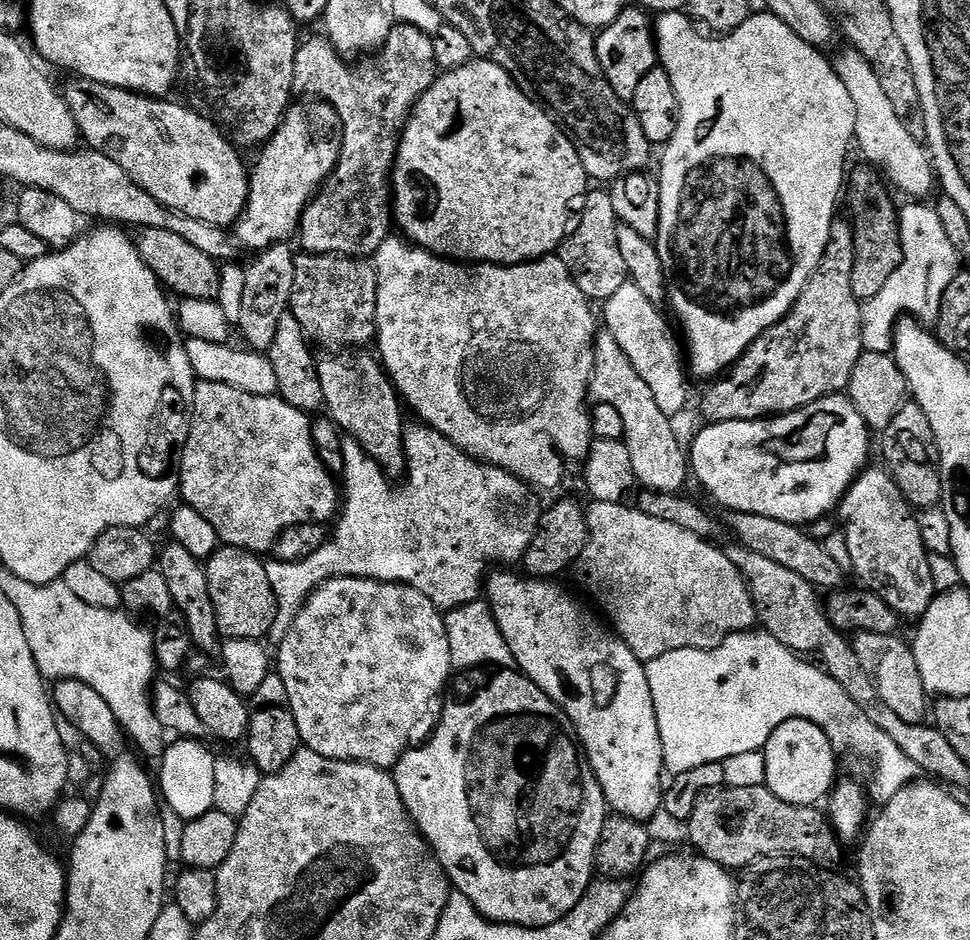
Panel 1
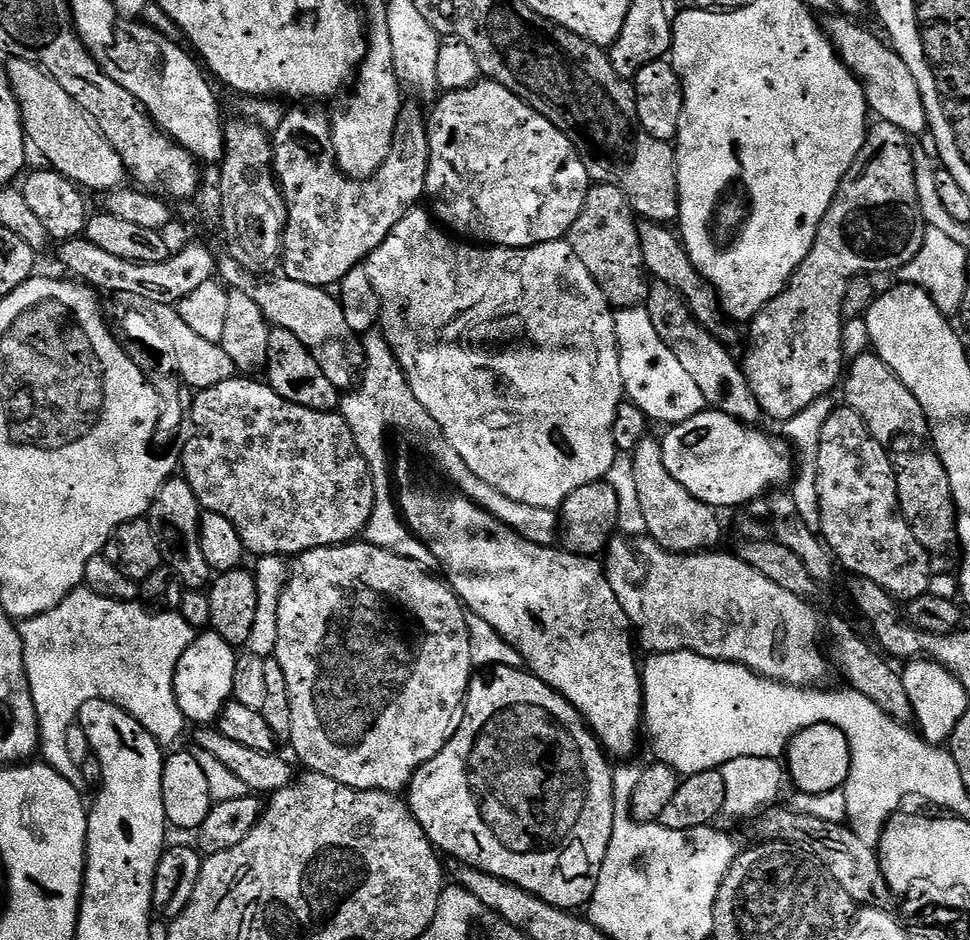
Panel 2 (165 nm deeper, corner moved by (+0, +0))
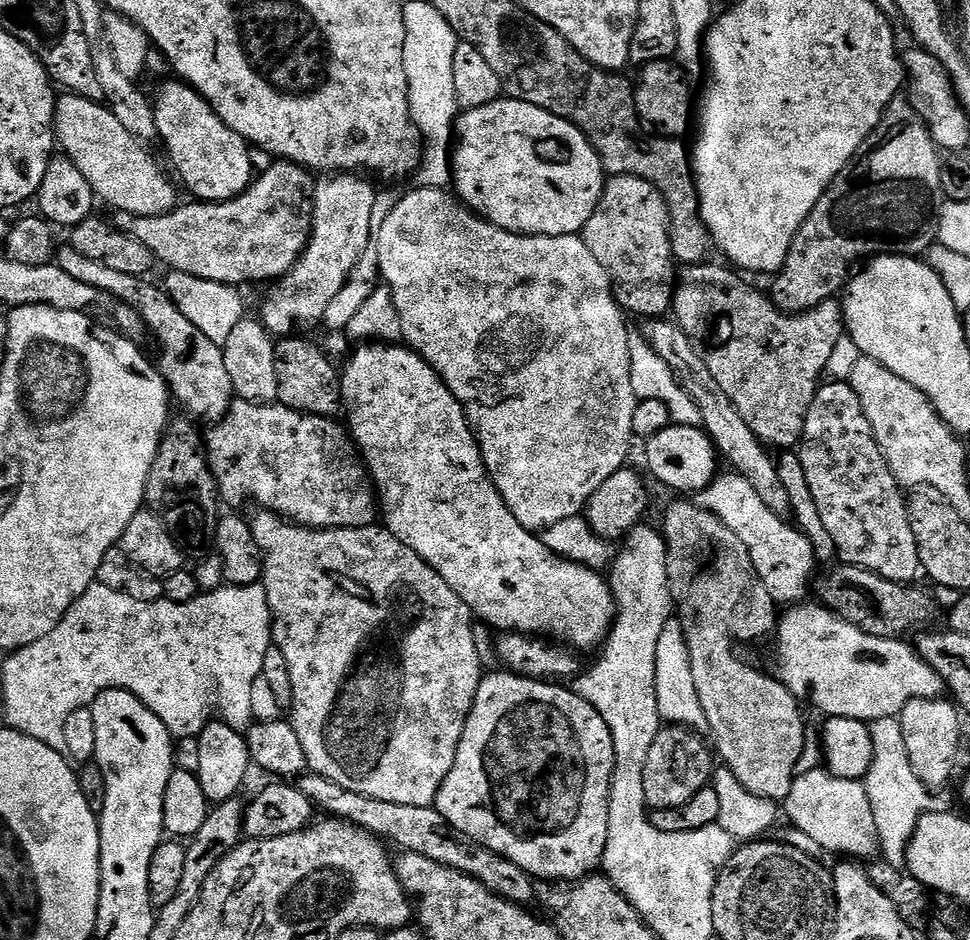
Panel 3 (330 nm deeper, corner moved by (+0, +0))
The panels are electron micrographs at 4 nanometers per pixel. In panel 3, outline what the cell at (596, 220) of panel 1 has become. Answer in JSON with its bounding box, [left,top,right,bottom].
[582,176,678,318]

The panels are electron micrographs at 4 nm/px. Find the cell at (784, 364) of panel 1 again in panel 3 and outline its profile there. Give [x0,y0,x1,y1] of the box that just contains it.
[770,98,942,314]

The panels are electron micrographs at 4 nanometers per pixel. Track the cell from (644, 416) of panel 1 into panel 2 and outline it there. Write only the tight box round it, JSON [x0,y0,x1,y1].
[631,438,720,552]

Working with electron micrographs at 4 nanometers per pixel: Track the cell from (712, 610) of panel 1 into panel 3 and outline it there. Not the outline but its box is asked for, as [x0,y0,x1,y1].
[774,602,945,722]

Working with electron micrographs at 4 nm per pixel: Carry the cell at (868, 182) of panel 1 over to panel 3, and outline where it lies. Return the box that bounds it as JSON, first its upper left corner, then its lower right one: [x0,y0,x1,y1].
[671,263,846,449]

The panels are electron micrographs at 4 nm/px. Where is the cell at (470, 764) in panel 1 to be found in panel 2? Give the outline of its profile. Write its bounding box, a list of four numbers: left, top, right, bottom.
[406,667,616,910]

